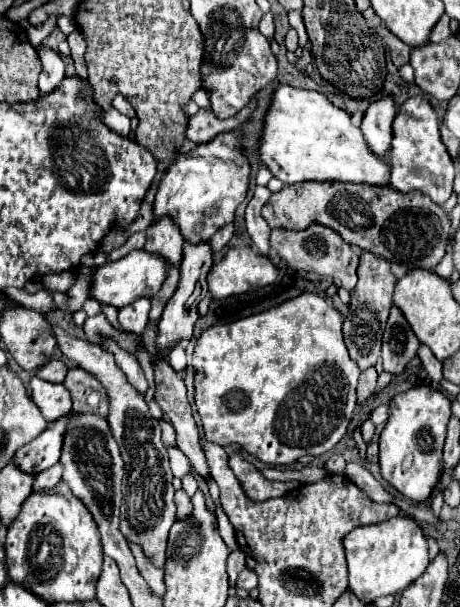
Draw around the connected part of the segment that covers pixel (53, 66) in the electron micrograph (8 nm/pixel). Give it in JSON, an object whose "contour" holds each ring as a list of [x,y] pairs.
{"contour":[[[41,46],[41,48],[37,48],[37,52],[43,62],[43,70],[39,76],[39,94],[45,96],[51,90],[55,90],[61,84],[61,80],[65,78],[65,64],[63,64],[61,56],[57,52],[53,52],[51,48]]]}

